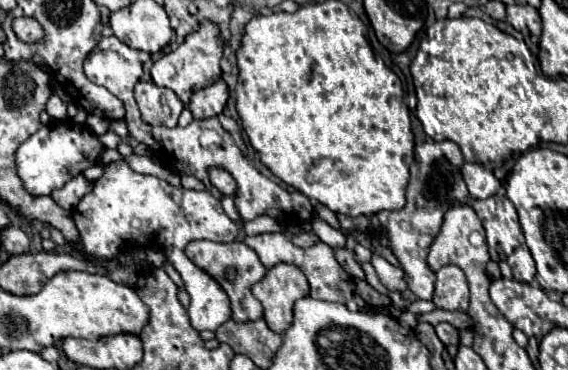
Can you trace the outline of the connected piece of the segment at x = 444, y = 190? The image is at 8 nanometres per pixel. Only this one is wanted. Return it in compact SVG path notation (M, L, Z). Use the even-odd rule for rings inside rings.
M452 141L418 143L414 149L414 167L410 173L408 189L406 189L406 207L400 211L384 211L382 215L376 213L370 219L374 227L378 227L378 223L382 227L386 227L390 245L392 245L392 253L398 257L402 269L406 273L408 287L418 299L430 301L434 295L436 275L426 265L426 253L432 245L430 241L438 235L444 213L452 205L466 203L466 199L468 199L468 189L466 189L466 185L462 181L462 173L460 173L462 165L464 165L464 157L456 143L452 143ZM418 235L424 235L430 239L418 239Z

